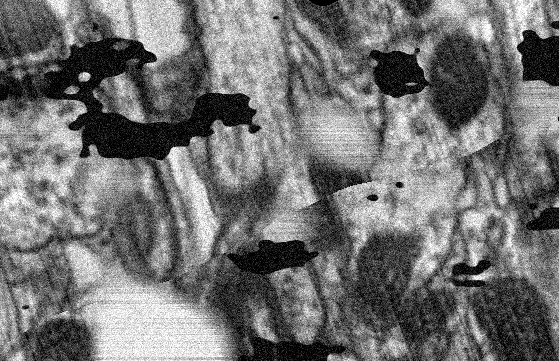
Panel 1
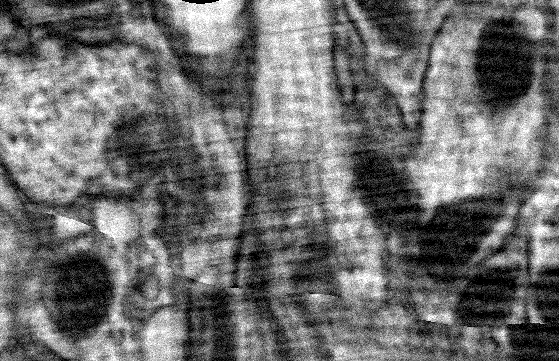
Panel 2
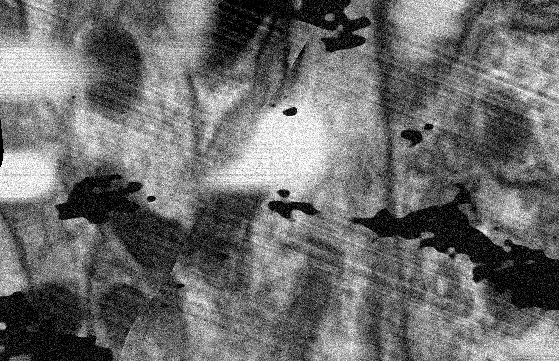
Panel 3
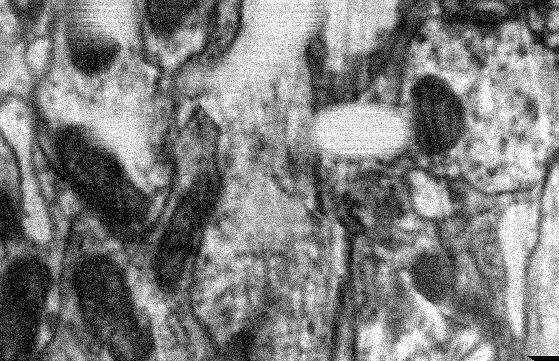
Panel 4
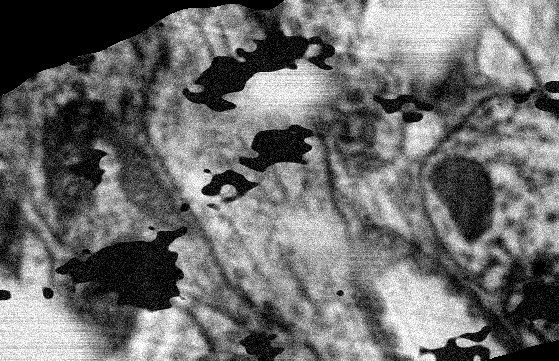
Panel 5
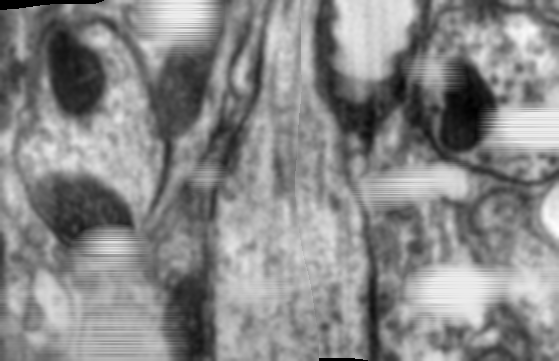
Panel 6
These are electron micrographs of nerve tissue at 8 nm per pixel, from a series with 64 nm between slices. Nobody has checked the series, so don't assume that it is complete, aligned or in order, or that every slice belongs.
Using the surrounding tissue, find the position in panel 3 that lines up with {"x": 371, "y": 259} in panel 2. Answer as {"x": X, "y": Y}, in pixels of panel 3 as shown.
{"x": 264, "y": 243}

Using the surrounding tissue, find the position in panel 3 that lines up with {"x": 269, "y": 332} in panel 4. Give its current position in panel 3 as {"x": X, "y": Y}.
{"x": 317, "y": 324}

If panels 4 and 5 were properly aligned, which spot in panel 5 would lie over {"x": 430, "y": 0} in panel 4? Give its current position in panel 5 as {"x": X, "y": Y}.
{"x": 502, "y": 304}

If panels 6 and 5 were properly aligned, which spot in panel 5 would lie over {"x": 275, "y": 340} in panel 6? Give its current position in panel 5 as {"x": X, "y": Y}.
{"x": 213, "y": 123}

